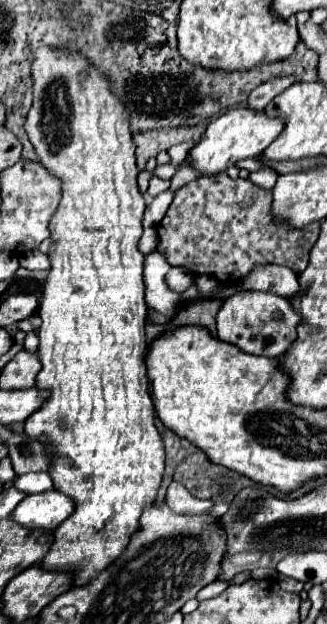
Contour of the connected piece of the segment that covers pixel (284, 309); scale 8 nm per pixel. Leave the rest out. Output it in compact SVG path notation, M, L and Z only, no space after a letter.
M236 292L236 296L222 300L216 320L220 340L236 344L248 354L280 358L296 340L296 326L300 322L300 316L292 310L286 298L272 292Z

